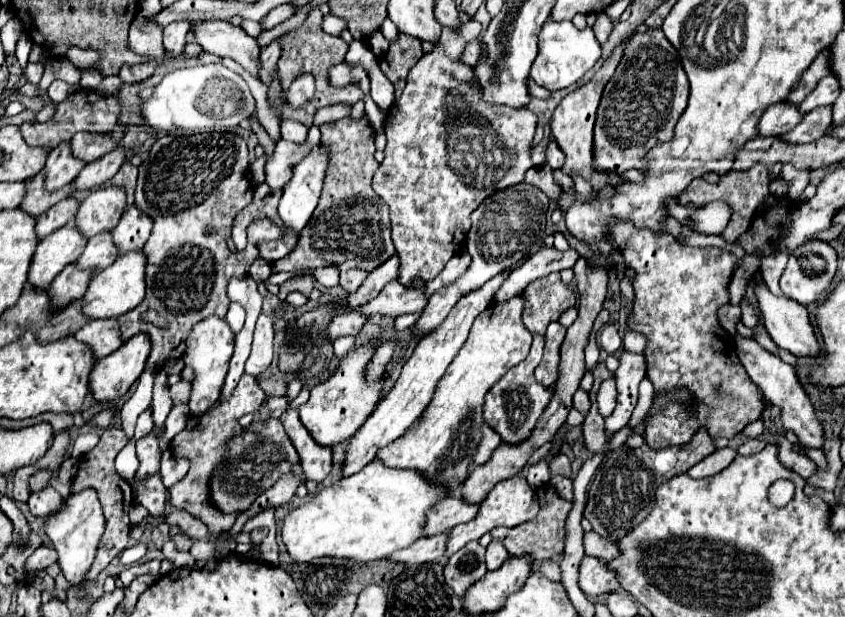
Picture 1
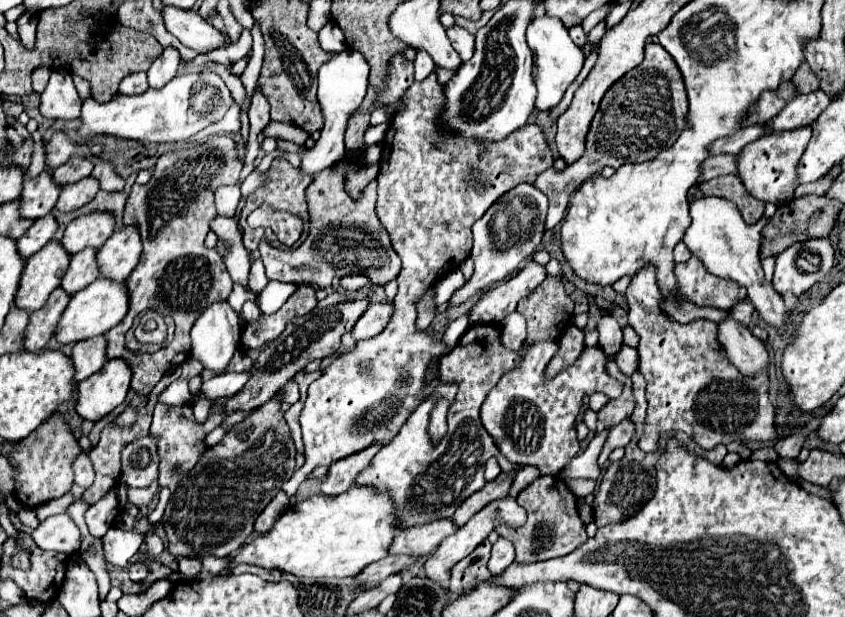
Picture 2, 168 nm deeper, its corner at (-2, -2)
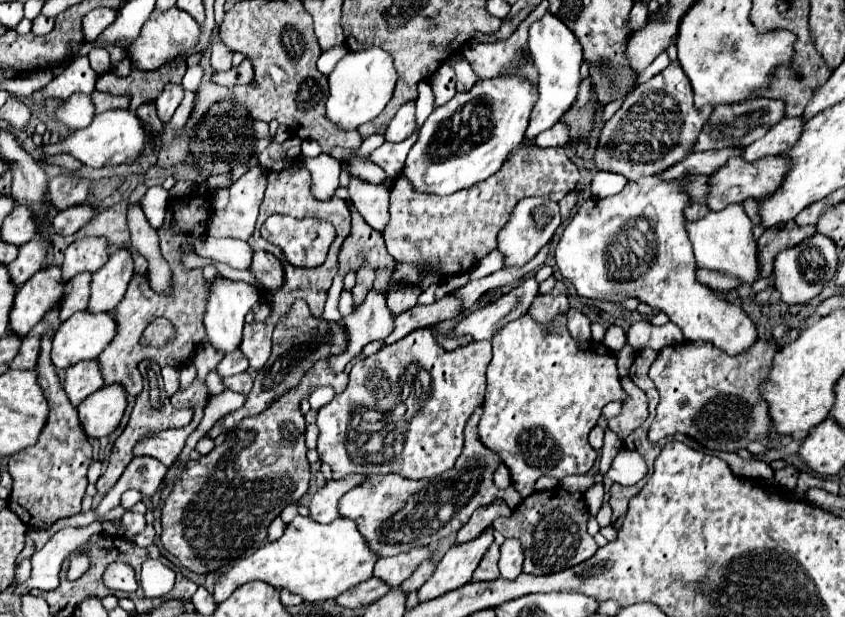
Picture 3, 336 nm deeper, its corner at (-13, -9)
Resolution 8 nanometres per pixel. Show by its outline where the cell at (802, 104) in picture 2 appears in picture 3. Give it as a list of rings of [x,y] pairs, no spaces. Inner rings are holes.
[[[783,117],[777,125],[773,125],[767,131],[767,135],[763,139],[745,147],[741,159],[747,163],[753,163],[753,161],[767,157],[767,155],[779,155],[781,151],[785,151],[787,147],[791,147],[799,139],[803,125],[805,123],[801,117]]]

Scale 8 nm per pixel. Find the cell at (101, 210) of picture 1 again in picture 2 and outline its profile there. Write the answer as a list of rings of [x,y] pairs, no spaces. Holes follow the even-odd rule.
[[[88,212],[72,220],[64,232],[62,244],[70,254],[76,254],[88,246],[102,248],[102,244],[114,232],[114,212]]]

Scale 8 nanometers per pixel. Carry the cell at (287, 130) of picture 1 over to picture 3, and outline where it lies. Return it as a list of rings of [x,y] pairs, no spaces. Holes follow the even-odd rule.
[[[379,47],[363,49],[357,53],[347,53],[331,71],[329,79],[329,99],[327,99],[327,117],[343,127],[343,129],[357,129],[359,125],[373,121],[389,103],[395,81],[397,81],[397,71],[393,67],[391,55]]]

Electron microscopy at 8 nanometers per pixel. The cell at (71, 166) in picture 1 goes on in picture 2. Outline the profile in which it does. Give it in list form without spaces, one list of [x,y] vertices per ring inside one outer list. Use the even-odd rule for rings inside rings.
[[[44,170],[32,184],[32,178],[24,180],[22,190],[22,210],[20,214],[24,218],[38,220],[40,216],[46,216],[54,210],[56,200],[60,196],[60,186],[52,184],[52,172]]]

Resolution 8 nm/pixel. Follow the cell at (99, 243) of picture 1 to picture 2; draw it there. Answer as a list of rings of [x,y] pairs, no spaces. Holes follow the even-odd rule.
[[[86,248],[84,252],[76,252],[70,260],[70,268],[62,278],[62,288],[68,294],[76,294],[90,282],[100,276],[100,268],[96,268],[96,250]]]

